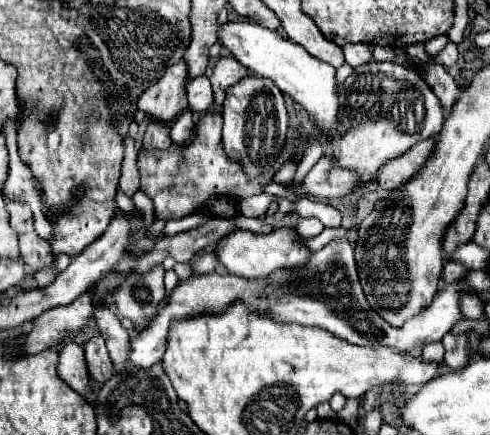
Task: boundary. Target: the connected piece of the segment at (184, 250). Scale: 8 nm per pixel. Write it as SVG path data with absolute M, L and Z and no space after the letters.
M210 218L202 226L176 236L164 236L156 242L152 252L138 256L138 272L148 272L154 264L162 264L164 258L172 256L176 262L188 262L202 248L212 246L216 240L236 228L232 218Z

